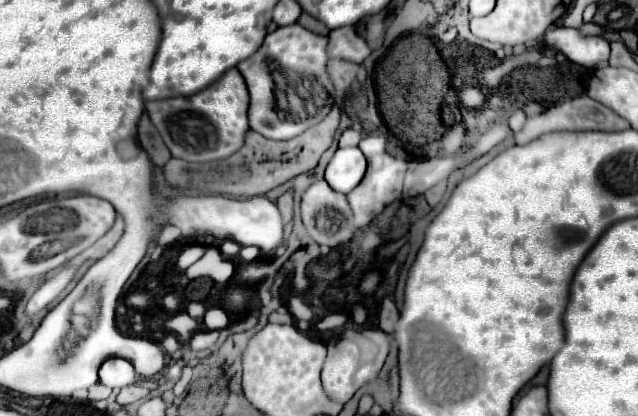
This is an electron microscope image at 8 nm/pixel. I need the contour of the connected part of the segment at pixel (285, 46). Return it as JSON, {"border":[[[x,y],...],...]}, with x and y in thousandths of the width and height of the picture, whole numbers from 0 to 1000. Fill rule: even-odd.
{"border":[[[469,58],[418,82],[406,125],[371,159],[393,226],[393,313],[425,337],[453,337],[500,298],[519,264],[519,226],[525,221],[522,192],[513,178],[513,144],[513,87],[494,82]]]}

